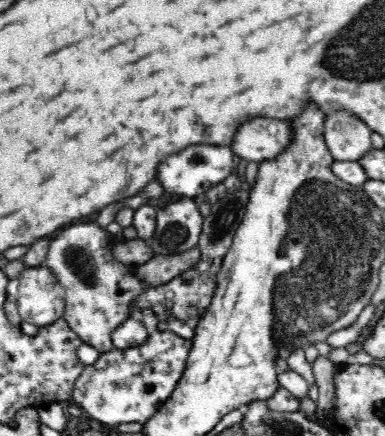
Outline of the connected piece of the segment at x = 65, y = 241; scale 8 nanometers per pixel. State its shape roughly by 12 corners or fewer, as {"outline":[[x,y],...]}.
{"outline":[[96,221],[54,234],[46,260],[63,319],[99,354],[137,318],[135,267]]}

